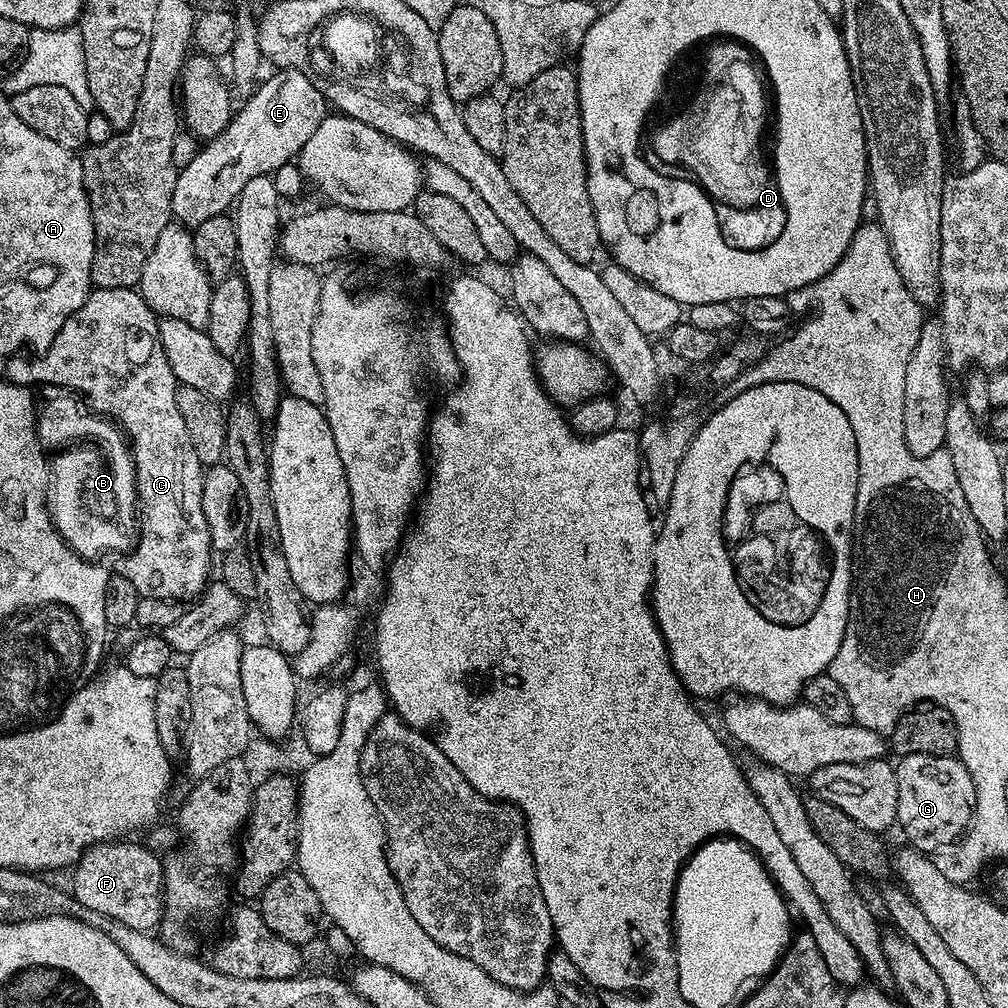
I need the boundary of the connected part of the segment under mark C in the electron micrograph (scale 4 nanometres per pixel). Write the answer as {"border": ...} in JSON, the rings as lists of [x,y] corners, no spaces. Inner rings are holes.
{"border":[[[96,288],[89,291],[84,305],[70,314],[70,318],[66,318],[62,330],[58,330],[50,347],[33,355],[36,356],[33,360],[24,355],[28,354],[16,354],[7,361],[7,379],[25,386],[57,384],[60,388],[73,388],[81,392],[92,407],[89,409],[115,421],[130,441],[132,462],[136,465],[138,539],[131,551],[123,557],[123,576],[136,587],[141,596],[177,602],[199,597],[209,583],[208,567],[214,559],[210,530],[202,510],[202,482],[206,468],[198,462],[194,446],[190,446],[186,422],[182,422],[182,414],[178,411],[178,381],[162,350],[156,313],[149,308],[136,288]]]}

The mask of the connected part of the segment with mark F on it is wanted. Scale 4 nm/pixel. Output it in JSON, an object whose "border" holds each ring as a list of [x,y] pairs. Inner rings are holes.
{"border":[[[128,842],[94,844],[81,853],[72,872],[71,895],[83,908],[117,920],[139,932],[152,932],[164,912],[164,865],[151,848]]]}

